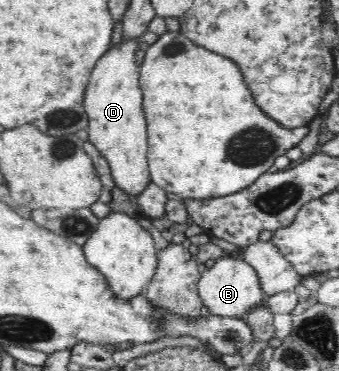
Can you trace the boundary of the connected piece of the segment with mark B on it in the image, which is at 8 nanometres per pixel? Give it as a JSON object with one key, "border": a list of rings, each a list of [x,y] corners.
{"border":[[[226,256],[210,262],[207,270],[200,273],[199,279],[196,281],[196,296],[199,297],[203,310],[209,315],[239,319],[266,300],[261,293],[253,268],[239,258]]]}

